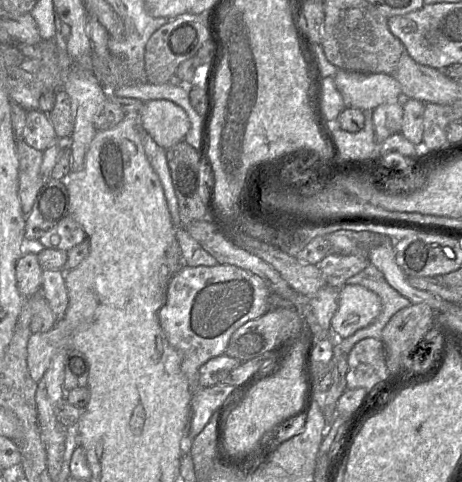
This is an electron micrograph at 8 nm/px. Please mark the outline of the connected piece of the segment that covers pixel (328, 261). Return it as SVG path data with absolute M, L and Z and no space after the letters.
M328 254L316 267L322 272L327 285L342 288L346 281L370 264L367 257Z

